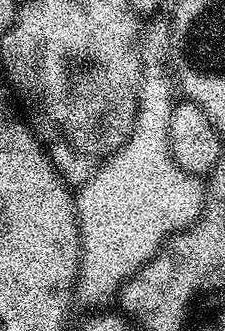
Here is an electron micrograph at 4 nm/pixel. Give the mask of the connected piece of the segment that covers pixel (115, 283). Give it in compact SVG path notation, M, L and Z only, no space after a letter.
M144 31L141 94L131 137L74 193L81 238L75 300L91 308L87 310L106 309L124 281L142 270L172 234L192 226L202 215L204 181L183 170L170 148L170 114L176 105L171 88L173 92L165 45Z

